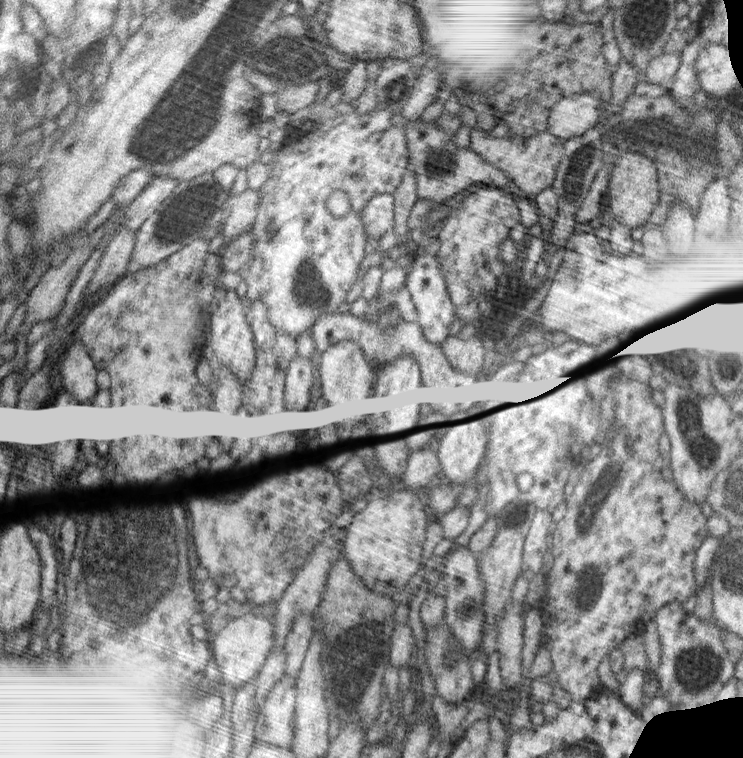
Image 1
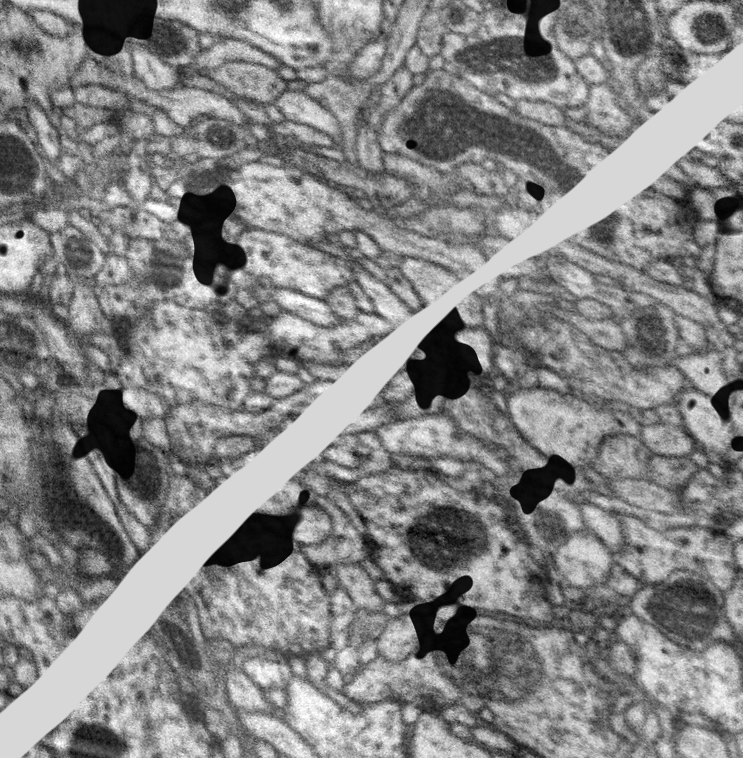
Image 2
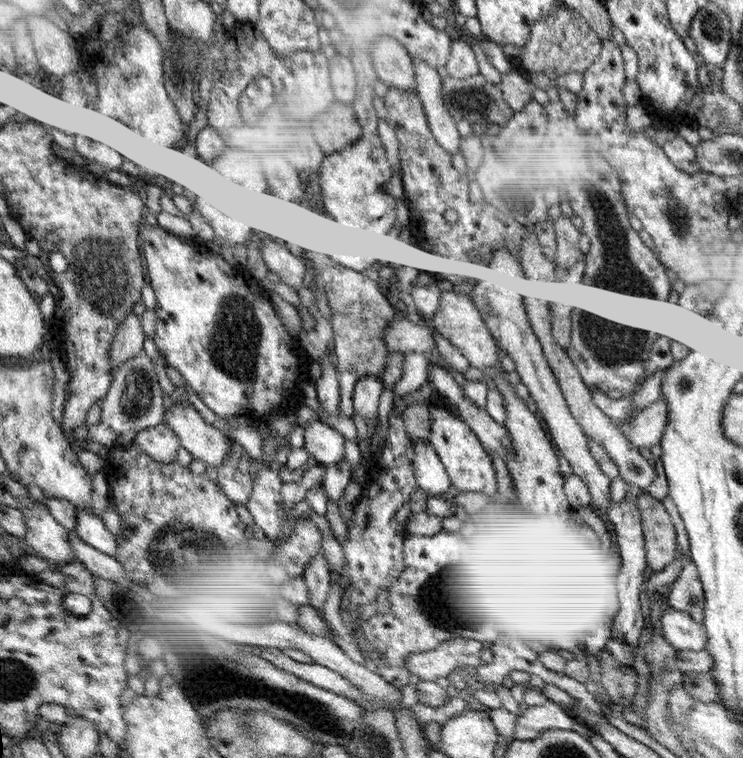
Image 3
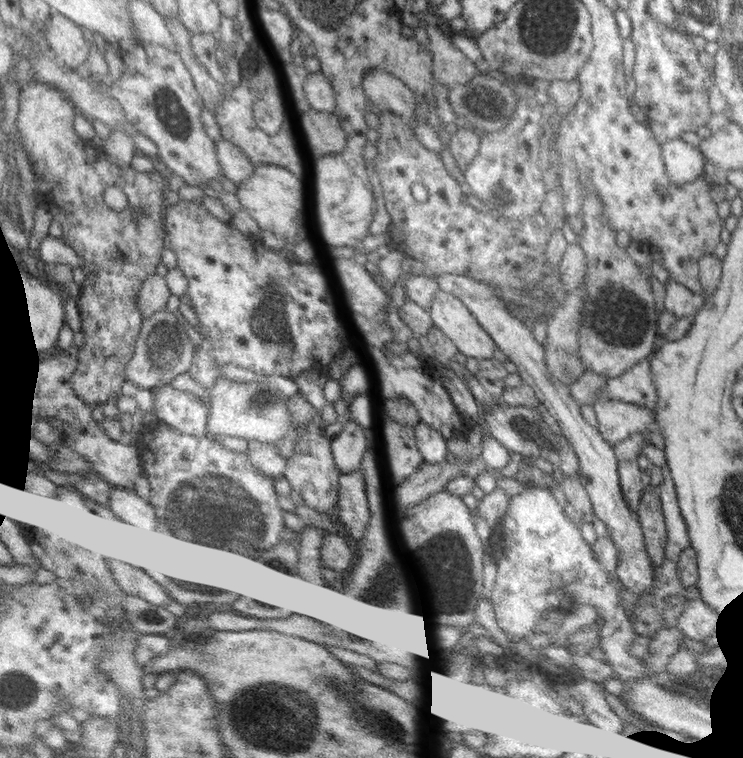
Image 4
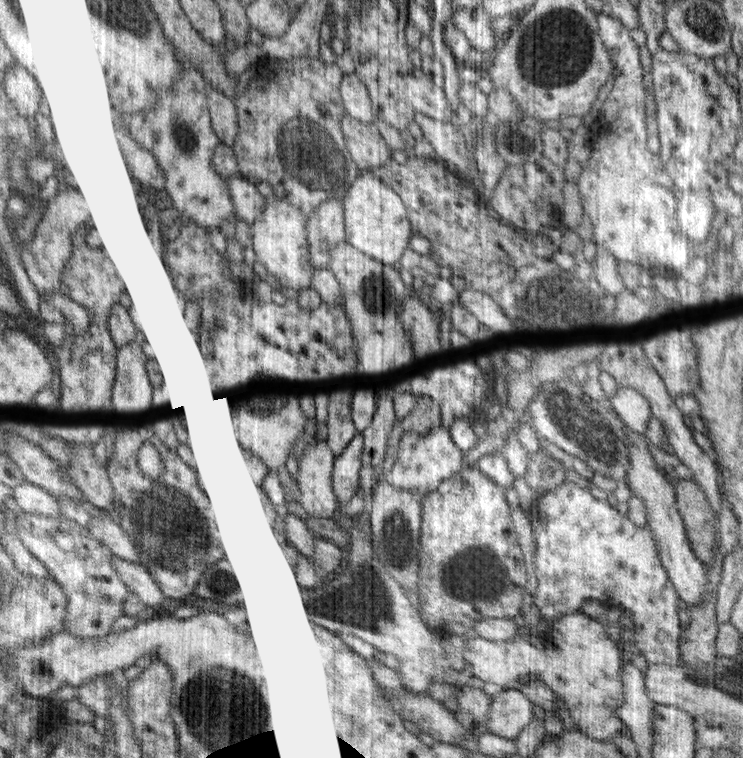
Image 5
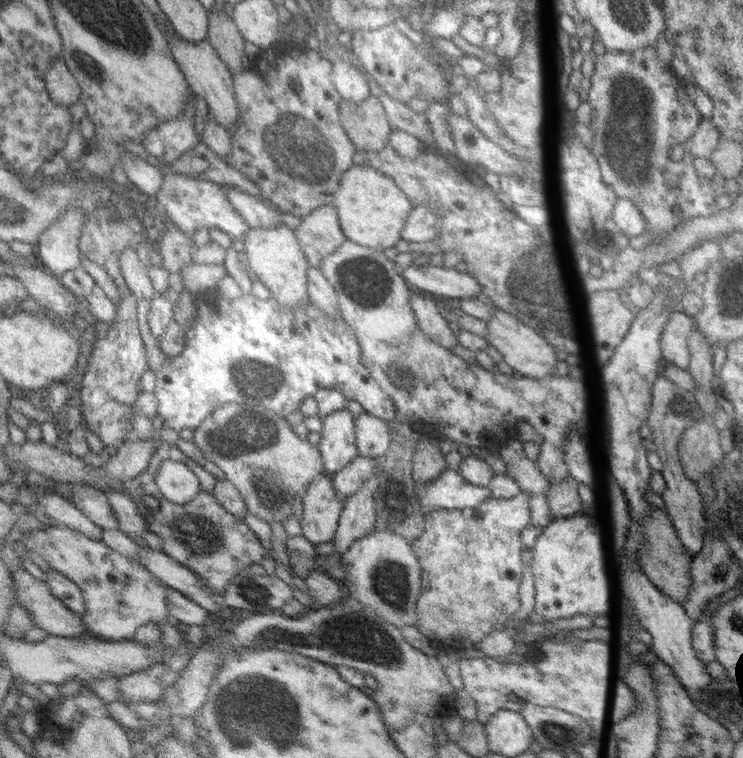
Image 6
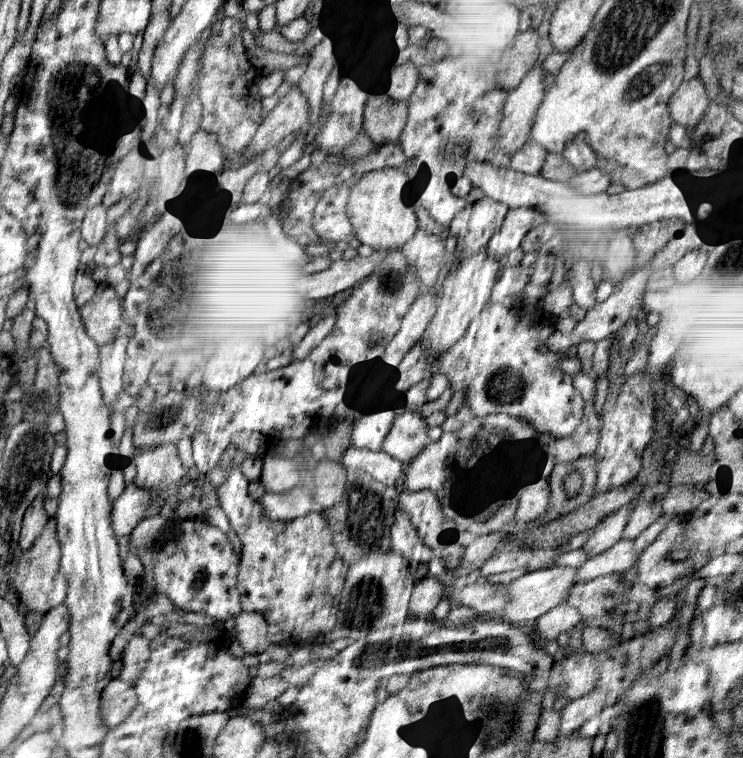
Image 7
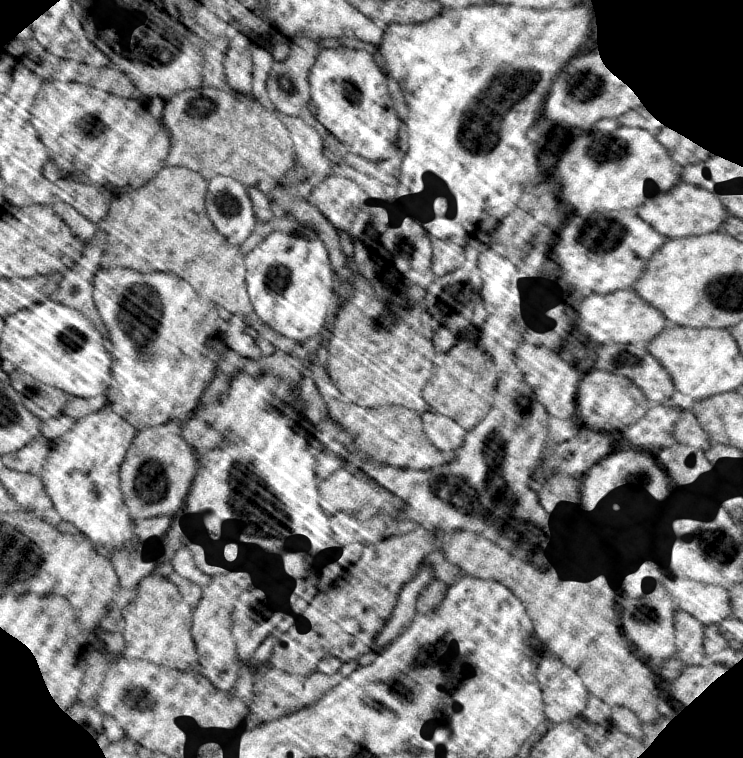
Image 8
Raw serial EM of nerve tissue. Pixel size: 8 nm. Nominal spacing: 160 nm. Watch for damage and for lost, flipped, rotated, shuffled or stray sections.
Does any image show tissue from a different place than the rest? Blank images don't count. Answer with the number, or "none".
8

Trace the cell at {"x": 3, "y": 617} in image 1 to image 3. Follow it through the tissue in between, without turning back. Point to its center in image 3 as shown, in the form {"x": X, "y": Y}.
{"x": 7, "y": 318}

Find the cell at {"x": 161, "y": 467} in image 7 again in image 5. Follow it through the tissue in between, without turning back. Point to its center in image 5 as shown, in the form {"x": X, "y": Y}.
{"x": 631, "y": 407}

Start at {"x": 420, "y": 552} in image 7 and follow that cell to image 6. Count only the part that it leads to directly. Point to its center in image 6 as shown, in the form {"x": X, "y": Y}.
{"x": 357, "y": 520}

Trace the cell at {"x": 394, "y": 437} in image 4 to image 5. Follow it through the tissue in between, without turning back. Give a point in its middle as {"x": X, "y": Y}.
{"x": 421, "y": 460}

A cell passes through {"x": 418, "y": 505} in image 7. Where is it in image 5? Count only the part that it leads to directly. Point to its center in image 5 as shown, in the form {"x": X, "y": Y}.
{"x": 316, "y": 497}

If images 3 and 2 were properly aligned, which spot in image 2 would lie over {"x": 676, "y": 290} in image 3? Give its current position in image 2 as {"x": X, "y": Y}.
{"x": 443, "y": 64}

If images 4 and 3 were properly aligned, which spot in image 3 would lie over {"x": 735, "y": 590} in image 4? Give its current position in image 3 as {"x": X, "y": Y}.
{"x": 738, "y": 606}

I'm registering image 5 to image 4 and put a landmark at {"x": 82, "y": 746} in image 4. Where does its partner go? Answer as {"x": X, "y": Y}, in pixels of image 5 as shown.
{"x": 63, "y": 724}

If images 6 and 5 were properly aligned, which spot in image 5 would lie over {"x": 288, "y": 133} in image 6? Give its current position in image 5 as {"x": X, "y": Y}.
{"x": 301, "y": 139}

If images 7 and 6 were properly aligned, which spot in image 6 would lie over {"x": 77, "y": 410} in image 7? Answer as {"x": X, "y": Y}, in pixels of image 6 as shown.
{"x": 637, "y": 412}

